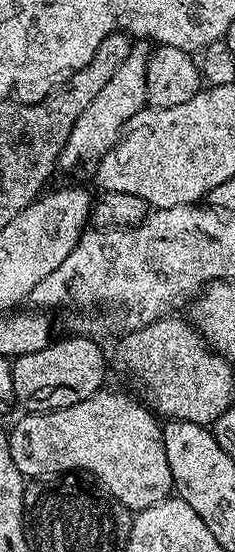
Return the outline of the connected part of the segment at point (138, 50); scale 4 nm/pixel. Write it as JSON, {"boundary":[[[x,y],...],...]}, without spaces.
{"boundary":[[[143,41],[133,43],[126,61],[86,110],[81,112],[80,118],[76,118],[76,126],[72,126],[72,134],[68,134],[68,142],[58,156],[59,169],[82,168],[85,164],[96,164],[118,143],[131,118],[147,105],[147,62],[150,60],[150,54],[151,49]]]}

